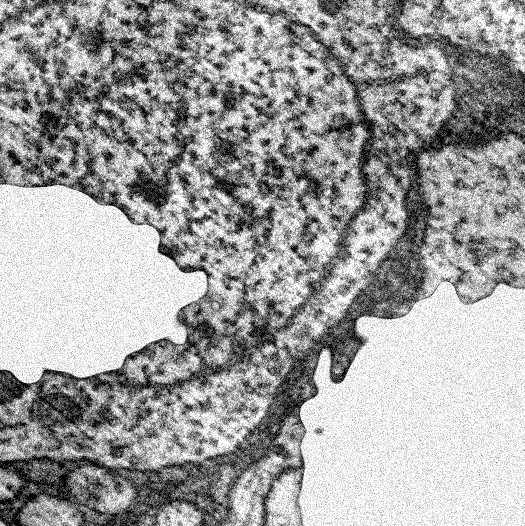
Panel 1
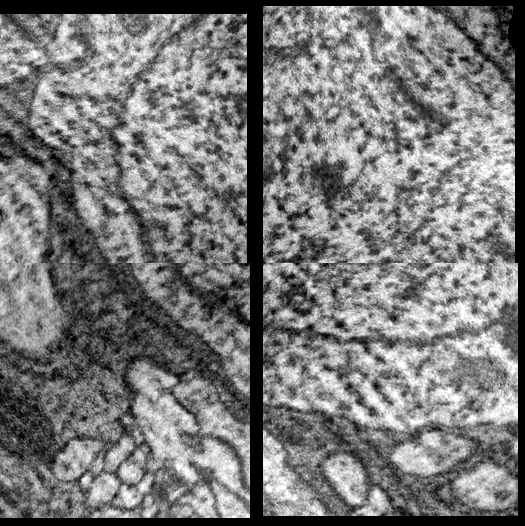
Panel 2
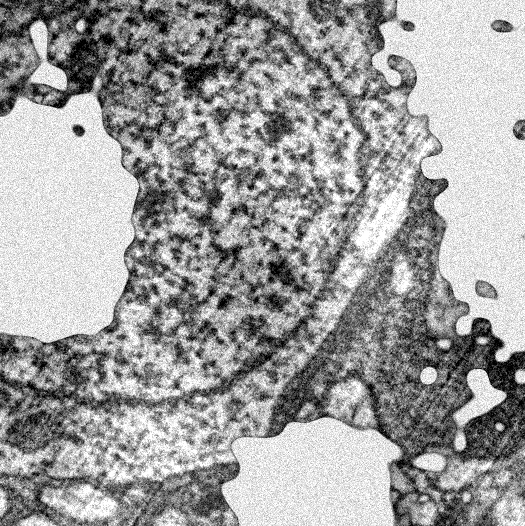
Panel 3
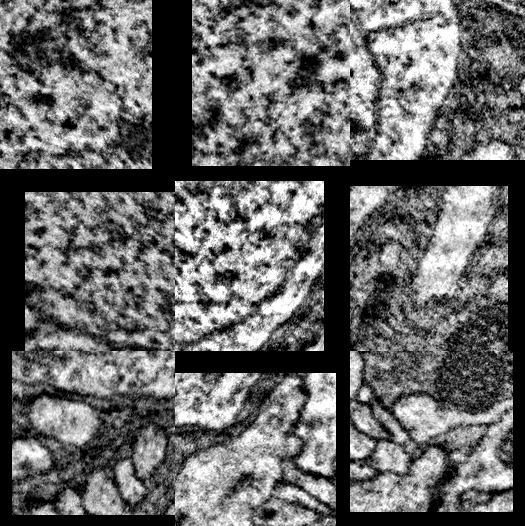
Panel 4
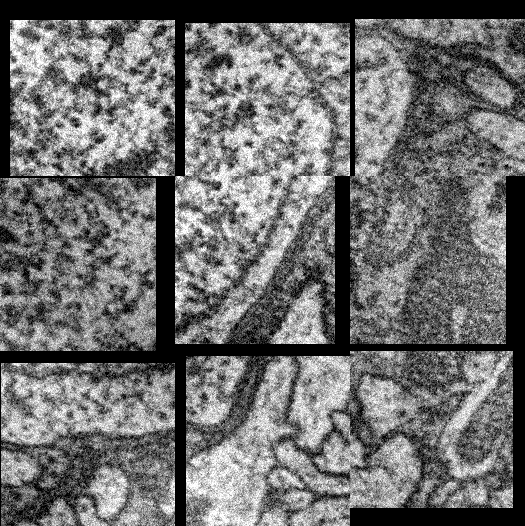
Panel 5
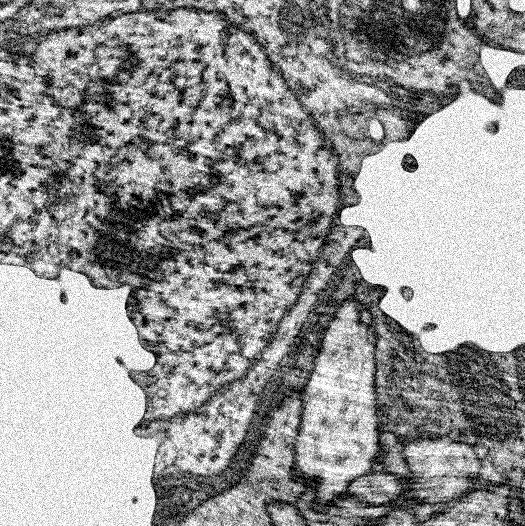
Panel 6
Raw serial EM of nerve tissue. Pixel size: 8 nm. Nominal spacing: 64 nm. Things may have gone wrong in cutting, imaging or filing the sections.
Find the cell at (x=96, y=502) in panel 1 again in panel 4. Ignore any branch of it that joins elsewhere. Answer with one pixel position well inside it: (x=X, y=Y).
(x=70, y=424)

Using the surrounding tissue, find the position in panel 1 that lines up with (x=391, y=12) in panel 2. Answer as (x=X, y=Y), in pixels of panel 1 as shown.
(x=75, y=24)

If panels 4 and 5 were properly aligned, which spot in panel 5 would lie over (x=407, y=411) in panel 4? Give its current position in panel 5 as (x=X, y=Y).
(x=369, y=404)

